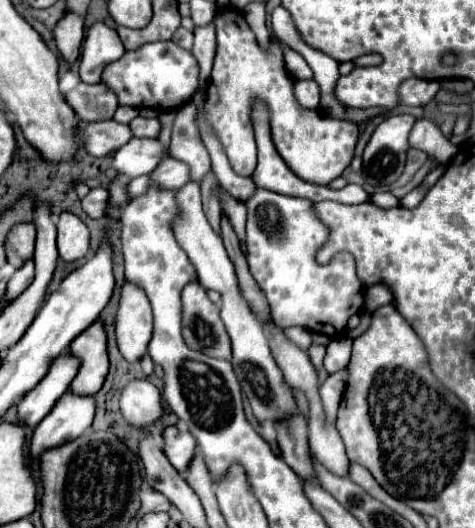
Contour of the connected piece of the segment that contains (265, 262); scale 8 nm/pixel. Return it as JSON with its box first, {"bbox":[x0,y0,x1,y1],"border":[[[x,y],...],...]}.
{"bbox":[246,188,366,338],"border":[[[258,188],[256,194],[246,202],[248,206],[248,222],[246,222],[246,260],[250,266],[250,274],[266,294],[270,304],[270,316],[280,328],[302,326],[316,334],[326,334],[330,338],[340,336],[346,330],[348,318],[358,314],[364,308],[366,290],[356,276],[354,258],[348,252],[341,252],[332,258],[328,266],[320,266],[316,262],[316,250],[322,248],[330,236],[330,230],[322,224],[318,214],[314,212],[312,200],[282,196],[264,188]]]}

